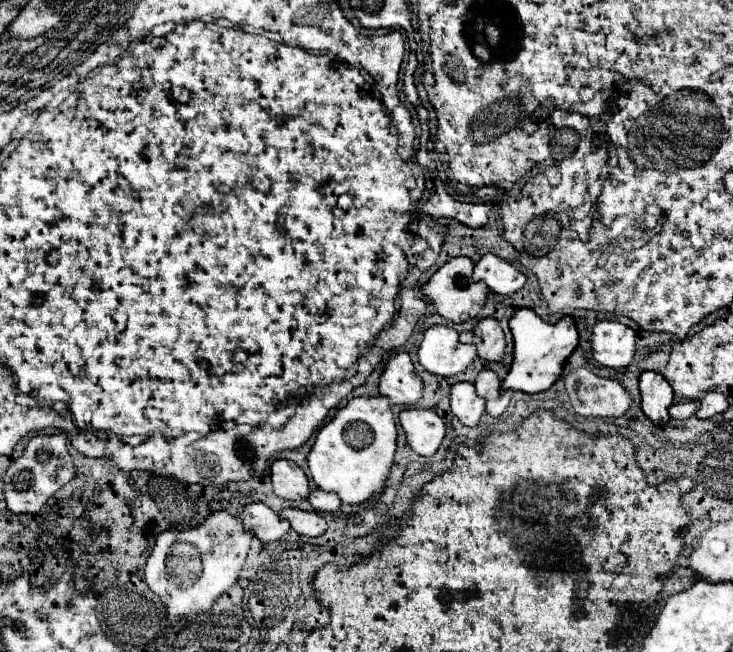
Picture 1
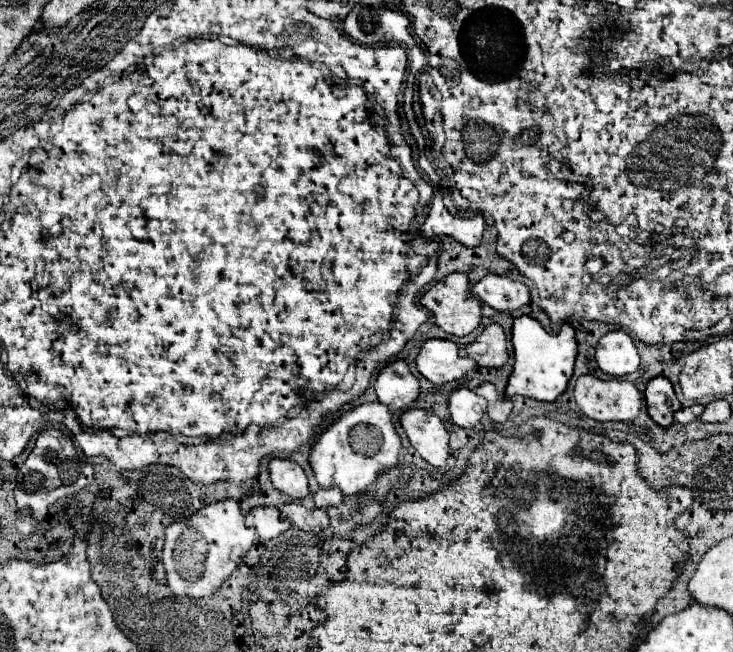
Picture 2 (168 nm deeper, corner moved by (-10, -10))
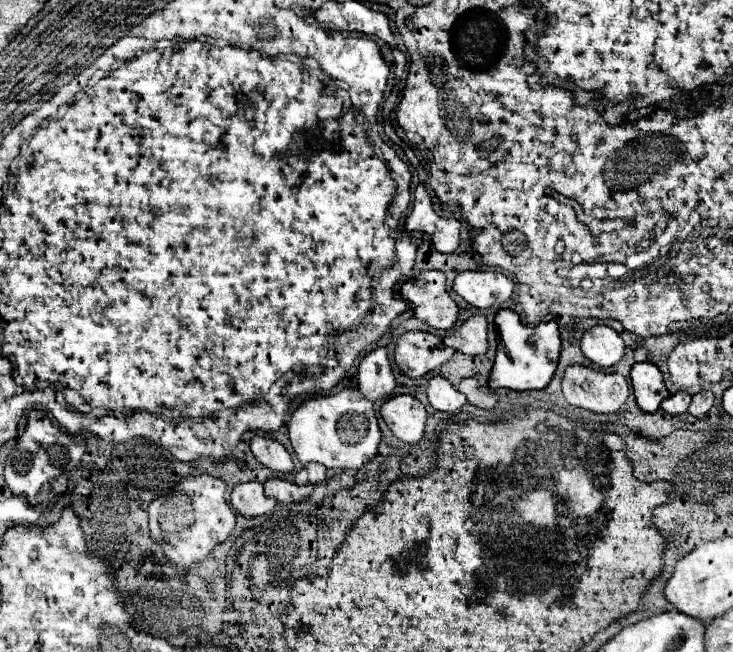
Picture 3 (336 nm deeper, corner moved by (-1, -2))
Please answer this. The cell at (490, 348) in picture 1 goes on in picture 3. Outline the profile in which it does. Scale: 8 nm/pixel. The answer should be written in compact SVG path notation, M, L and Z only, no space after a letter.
M470 316L464 320L450 336L442 340L444 346L450 346L462 354L484 354L488 350L486 340L486 318L484 316Z

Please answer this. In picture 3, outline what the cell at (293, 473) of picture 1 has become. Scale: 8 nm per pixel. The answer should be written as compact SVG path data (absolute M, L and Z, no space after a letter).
M254 436L250 440L250 450L256 456L256 460L268 466L270 470L282 474L292 472L292 458L278 440L268 436Z

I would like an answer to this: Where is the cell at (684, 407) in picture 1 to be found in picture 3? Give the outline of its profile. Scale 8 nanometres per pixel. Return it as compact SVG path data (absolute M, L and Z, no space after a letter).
M676 392L662 402L662 410L666 410L668 414L684 414L688 410L688 404L690 396L686 392Z

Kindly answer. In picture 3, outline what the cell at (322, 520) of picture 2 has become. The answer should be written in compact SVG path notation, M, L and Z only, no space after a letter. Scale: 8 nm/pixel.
M272 478L272 480L266 480L264 492L266 496L274 496L278 502L300 502L312 492L312 484L298 486L284 478Z

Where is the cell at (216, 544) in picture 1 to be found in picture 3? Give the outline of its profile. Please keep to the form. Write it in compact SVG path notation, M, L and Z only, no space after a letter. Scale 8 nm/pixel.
M210 474L180 478L176 484L176 490L172 494L158 496L152 500L152 504L148 504L150 534L156 542L160 542L160 546L164 548L164 554L180 568L188 568L192 562L204 560L216 544L224 542L230 536L230 532L234 530L234 524L236 524L236 518L226 500L226 484L220 478L214 478Z

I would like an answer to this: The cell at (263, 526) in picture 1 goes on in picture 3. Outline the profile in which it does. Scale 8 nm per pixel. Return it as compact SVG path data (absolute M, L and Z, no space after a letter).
M244 482L232 488L230 504L234 510L238 510L246 518L262 516L274 508L274 498L264 494L264 488L260 482Z

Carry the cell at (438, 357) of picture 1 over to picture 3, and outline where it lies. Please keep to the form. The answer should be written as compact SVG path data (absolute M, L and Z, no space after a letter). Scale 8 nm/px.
M406 332L394 348L394 362L408 378L422 378L442 366L440 338L430 332Z

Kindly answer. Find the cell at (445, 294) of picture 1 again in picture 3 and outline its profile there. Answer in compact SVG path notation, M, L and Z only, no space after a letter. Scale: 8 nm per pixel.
M422 272L414 280L404 282L400 294L414 306L414 316L426 322L430 328L454 328L458 320L458 306L446 292L446 276L442 272Z

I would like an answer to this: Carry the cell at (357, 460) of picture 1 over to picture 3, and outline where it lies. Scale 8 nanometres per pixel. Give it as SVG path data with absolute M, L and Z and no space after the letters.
M344 388L336 394L318 396L302 402L288 422L292 448L302 464L320 462L326 468L362 468L378 450L380 428L372 408L358 390Z

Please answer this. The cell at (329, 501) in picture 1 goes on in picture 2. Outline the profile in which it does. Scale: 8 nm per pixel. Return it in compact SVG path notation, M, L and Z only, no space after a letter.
M339 488L319 490L313 498L315 498L317 508L331 508L331 506L341 506L343 504L343 494L339 492Z

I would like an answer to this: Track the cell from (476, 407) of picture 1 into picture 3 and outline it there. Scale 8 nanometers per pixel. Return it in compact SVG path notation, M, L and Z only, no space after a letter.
M432 376L426 388L428 402L440 412L458 412L468 400L442 376Z

